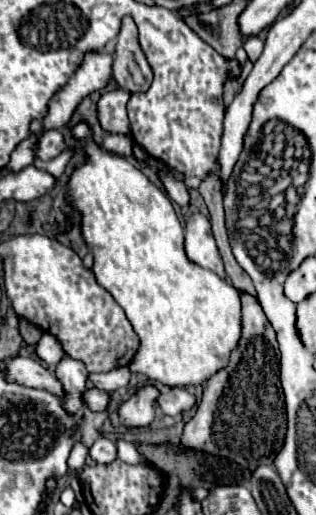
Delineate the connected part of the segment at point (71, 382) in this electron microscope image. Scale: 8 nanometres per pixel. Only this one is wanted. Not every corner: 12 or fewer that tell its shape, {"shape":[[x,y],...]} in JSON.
{"shape":[[69,356],[57,364],[63,408],[77,416],[83,404],[87,368]]}

